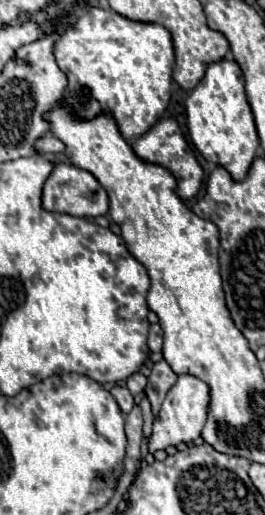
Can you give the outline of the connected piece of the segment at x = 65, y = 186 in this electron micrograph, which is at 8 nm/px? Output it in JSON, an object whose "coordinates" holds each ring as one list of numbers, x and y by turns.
{"coordinates":[[58,163,54,165,52,175,44,183,42,205,46,211,66,213,74,217,98,217,98,215,108,213,108,195,90,171,80,169,76,165,68,165,68,163]]}

